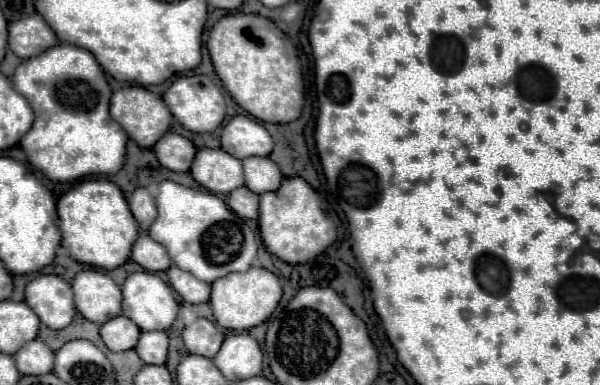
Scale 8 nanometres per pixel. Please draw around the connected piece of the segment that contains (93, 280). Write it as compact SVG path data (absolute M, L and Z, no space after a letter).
M86 269L72 279L76 309L94 323L104 323L120 315L122 293L120 287L104 273Z

